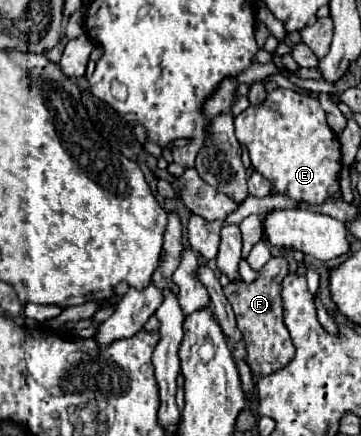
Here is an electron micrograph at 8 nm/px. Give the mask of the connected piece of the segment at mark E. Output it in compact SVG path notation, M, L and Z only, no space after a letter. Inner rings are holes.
M277 88L267 94L265 102L261 102L259 106L249 106L235 118L235 136L241 146L247 146L253 168L273 184L273 192L283 192L307 204L321 204L327 196L341 198L339 180L337 180L337 174L341 170L339 140L333 134L333 130L327 126L325 112L319 100L311 96L303 96L295 90Z

